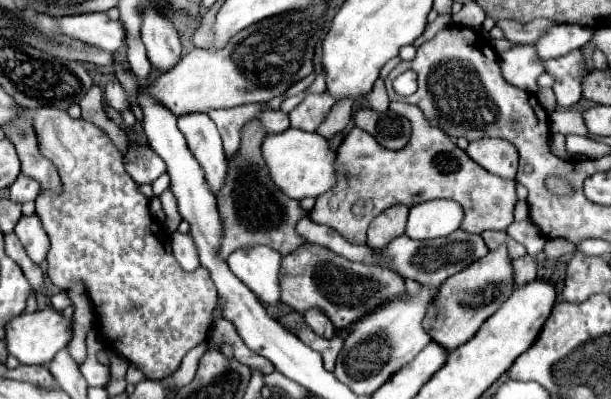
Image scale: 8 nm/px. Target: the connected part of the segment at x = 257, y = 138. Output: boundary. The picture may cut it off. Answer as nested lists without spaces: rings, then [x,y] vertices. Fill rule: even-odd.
[[[249,121],[243,127],[243,141],[241,141],[241,155],[229,159],[229,171],[225,179],[225,187],[221,189],[221,197],[217,201],[221,217],[225,217],[225,243],[221,245],[221,257],[226,261],[237,249],[247,249],[251,245],[265,245],[281,255],[287,251],[297,249],[305,241],[299,239],[295,233],[295,223],[305,211],[299,207],[299,201],[289,199],[269,179],[265,171],[265,161],[261,159],[261,139],[267,133],[259,127],[257,121]]]

